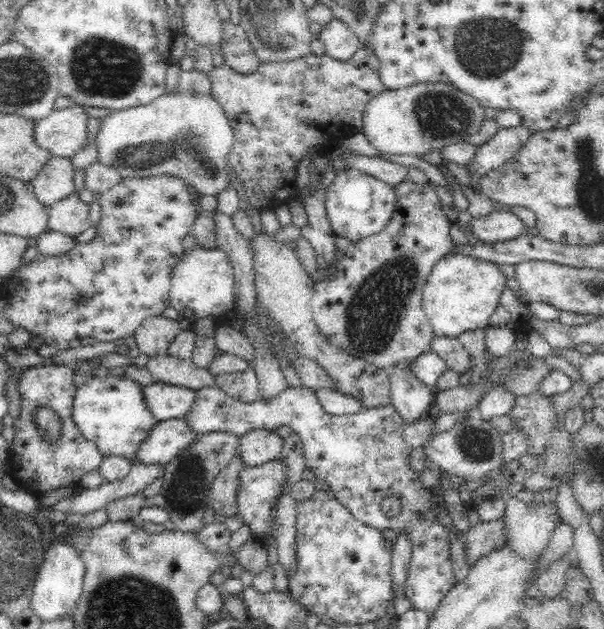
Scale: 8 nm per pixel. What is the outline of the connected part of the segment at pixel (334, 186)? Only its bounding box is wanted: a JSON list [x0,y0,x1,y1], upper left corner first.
[325,170,395,243]

